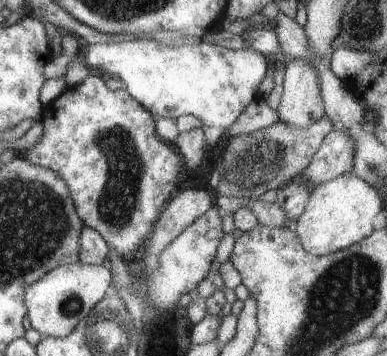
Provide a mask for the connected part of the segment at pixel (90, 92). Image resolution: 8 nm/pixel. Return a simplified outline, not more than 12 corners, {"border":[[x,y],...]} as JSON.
{"border":[[92,72],[23,156],[127,264],[183,182],[176,146]]}

